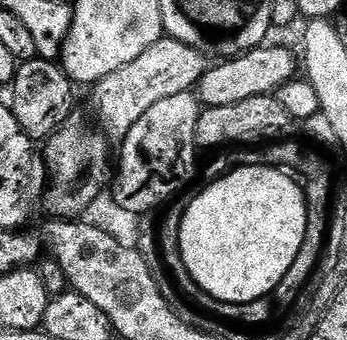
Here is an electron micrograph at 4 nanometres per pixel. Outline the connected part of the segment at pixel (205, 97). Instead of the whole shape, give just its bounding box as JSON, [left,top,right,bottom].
[195,46,299,108]

